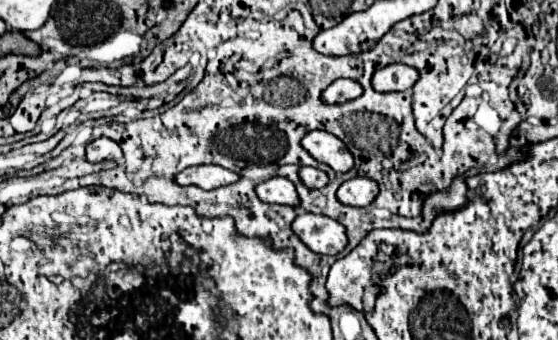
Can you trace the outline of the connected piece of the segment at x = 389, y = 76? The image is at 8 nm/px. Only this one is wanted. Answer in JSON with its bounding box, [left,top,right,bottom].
[372,63,420,93]

